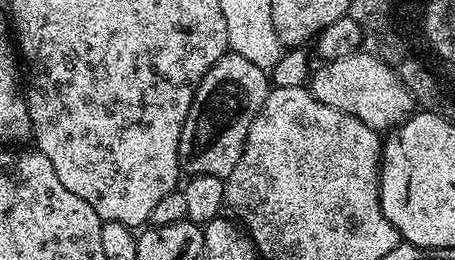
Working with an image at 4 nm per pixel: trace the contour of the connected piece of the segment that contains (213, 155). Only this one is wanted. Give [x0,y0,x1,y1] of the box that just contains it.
[178,53,270,180]

